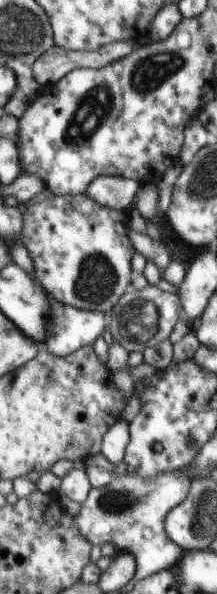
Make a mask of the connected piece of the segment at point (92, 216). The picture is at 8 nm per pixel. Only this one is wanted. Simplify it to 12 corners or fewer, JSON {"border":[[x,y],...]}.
{"border":[[48,189],[21,239],[56,303],[108,315],[135,274],[128,211]]}

